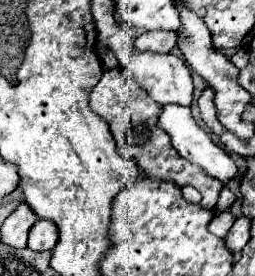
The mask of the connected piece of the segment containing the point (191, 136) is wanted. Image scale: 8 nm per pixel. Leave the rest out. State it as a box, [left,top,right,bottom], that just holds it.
[158,105,238,185]

